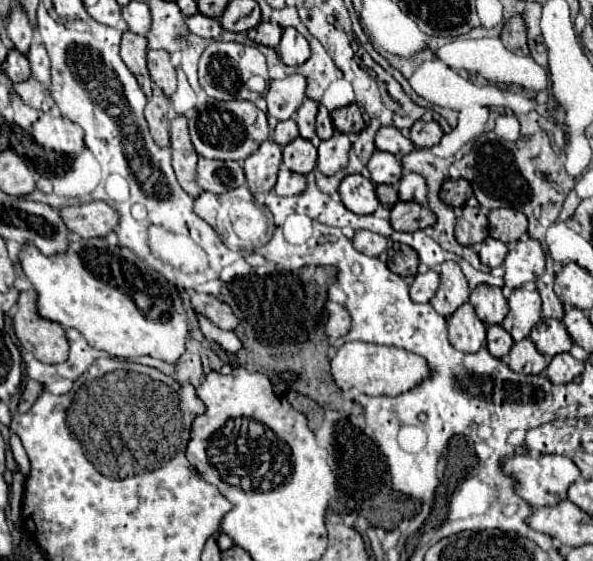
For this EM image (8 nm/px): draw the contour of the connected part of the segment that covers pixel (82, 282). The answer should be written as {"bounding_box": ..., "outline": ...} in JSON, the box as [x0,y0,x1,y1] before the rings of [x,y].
{"bounding_box":[18,235,190,363],"outline":[[[72,235],[66,253],[42,255],[34,245],[24,245],[18,251],[18,259],[24,275],[36,289],[38,315],[42,319],[60,323],[62,327],[80,327],[80,333],[94,349],[124,359],[150,355],[166,363],[174,363],[186,349],[184,337],[190,333],[190,325],[182,301],[174,301],[174,287],[168,285],[164,275],[142,263],[142,259],[136,257],[130,249],[112,247],[102,237],[82,239]]]}

